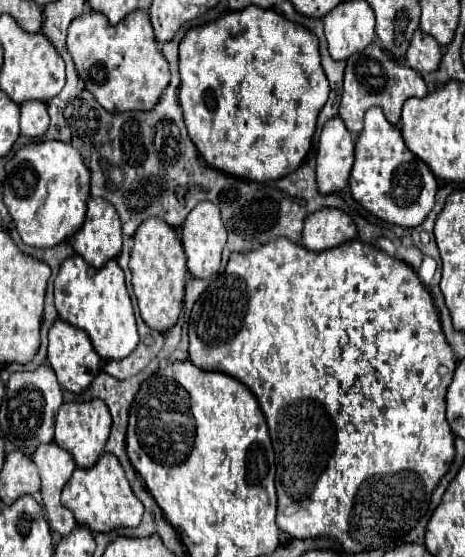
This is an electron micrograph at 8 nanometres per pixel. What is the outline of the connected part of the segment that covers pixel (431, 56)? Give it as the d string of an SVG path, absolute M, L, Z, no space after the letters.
M417 29L413 33L413 39L409 43L405 59L407 59L409 67L413 67L415 71L431 73L431 71L435 71L439 67L441 47L431 35L427 35L421 29Z

